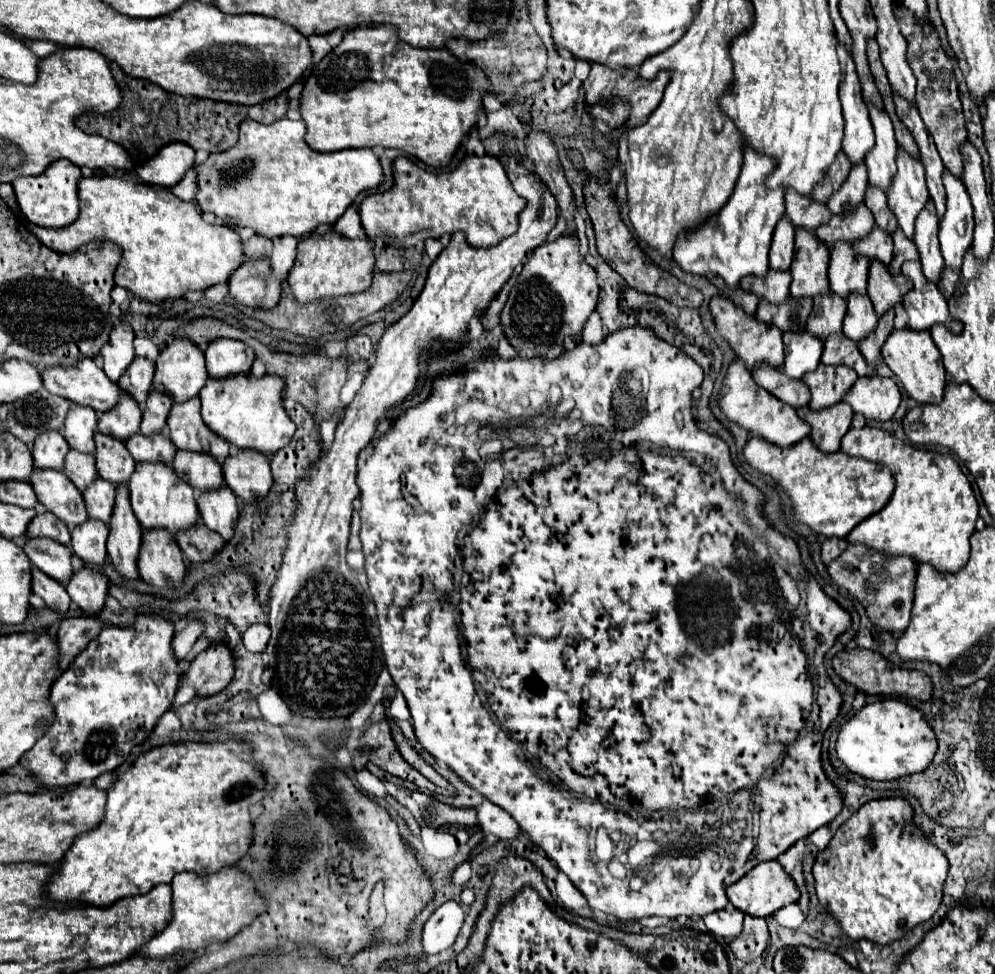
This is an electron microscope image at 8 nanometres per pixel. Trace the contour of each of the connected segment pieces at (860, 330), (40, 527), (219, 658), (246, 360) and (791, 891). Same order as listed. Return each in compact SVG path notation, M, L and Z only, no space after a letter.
M848 296L848 310L844 316L844 334L852 340L862 340L874 332L878 316L868 296Z
M42 512L42 514L36 514L32 524L28 526L28 532L26 536L34 538L34 536L46 536L46 538L52 538L52 540L60 540L62 544L68 544L70 542L70 532L68 532L68 526L52 516L52 512Z
M212 644L194 658L182 684L196 690L196 696L214 696L224 690L234 676L234 656L226 644Z
M218 338L206 348L206 368L212 378L228 378L234 374L246 374L252 368L254 352L240 340Z
M768 860L768 862L760 862L756 868L752 868L742 880L738 880L736 884L728 886L728 900L738 908L742 910L744 914L750 914L750 916L770 916L774 914L776 910L792 904L792 902L798 902L800 898L800 892L794 884L794 880L784 874L784 870L780 868L780 864L776 860Z

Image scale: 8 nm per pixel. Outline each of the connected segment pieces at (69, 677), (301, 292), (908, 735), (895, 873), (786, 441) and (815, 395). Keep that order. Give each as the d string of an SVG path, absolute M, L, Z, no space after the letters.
M138 614L132 626L106 626L96 640L92 640L84 652L80 652L72 664L54 682L50 700L56 708L56 718L50 726L44 726L44 736L28 750L20 764L38 776L38 782L56 788L66 784L92 782L100 774L116 770L126 762L130 750L144 742L154 730L162 714L172 706L180 670L178 658L172 650L174 624L158 614Z
M328 230L324 236L320 234L310 234L308 238L300 238L298 242L298 256L294 260L292 272L288 272L288 282L290 288L300 304L326 298L326 296L348 296L348 294L358 294L364 292L370 282L372 282L372 272L374 272L374 242L368 238L362 240L348 240L342 234Z
M888 698L866 704L852 720L848 720L836 740L838 758L856 774L872 780L894 780L914 772L922 772L936 754L936 734L932 732L924 712L902 702Z
M896 796L870 800L854 816L850 816L836 830L830 844L818 852L812 872L820 904L840 922L842 930L852 940L866 938L884 946L900 940L916 924L928 922L934 916L942 902L942 884L948 868L950 864L946 856L916 828L910 802Z
M734 360L728 368L728 374L724 378L724 386L720 392L720 408L724 410L724 414L734 420L736 424L740 424L742 428L746 428L748 432L766 438L768 442L776 444L776 446L792 446L796 442L800 442L802 438L808 436L808 424L804 424L794 408L788 408L788 404L776 400L776 396L772 396L770 392L764 392L764 388L760 388L750 370L746 368L746 364L742 360Z
M818 364L818 368L814 372L808 372L802 376L802 380L808 384L808 388L812 392L810 408L822 410L826 406L840 402L842 396L852 388L856 378L858 376L856 376L856 372L852 372L852 368Z

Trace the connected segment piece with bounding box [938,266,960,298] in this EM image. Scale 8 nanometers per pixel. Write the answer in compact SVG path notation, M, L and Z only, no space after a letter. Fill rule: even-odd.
M944 266L944 272L942 272L942 276L940 276L940 284L938 284L938 286L940 286L940 290L944 292L946 298L952 296L958 278L960 278L960 272L952 272L952 268Z

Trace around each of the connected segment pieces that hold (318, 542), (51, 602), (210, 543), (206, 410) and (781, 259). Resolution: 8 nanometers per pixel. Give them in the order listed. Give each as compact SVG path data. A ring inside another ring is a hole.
M504 146L502 156L508 160L506 172L514 190L528 200L520 214L518 232L490 248L472 248L460 232L452 236L448 248L432 262L424 290L412 310L382 336L368 378L356 398L346 406L342 422L338 422L334 444L308 468L306 480L298 482L298 508L288 526L282 568L270 594L272 638L266 650L270 656L268 668L272 672L272 688L280 692L296 716L350 716L356 706L366 702L382 670L380 652L366 614L368 592L364 592L346 564L350 516L354 510L352 502L358 498L358 452L376 436L378 418L382 418L392 404L406 400L414 392L418 360L432 348L432 342L436 338L458 340L466 332L476 310L484 310L494 300L514 268L524 262L526 252L544 244L548 232L556 226L558 204L550 188L536 172L524 168L510 148ZM328 594L334 594L334 598L328 598Z
M32 568L32 592L38 594L46 602L46 606L52 608L54 612L66 614L70 606L70 596L64 584L56 584L56 580L46 576L38 568Z
M200 522L196 524L196 528L180 532L180 536L176 536L176 542L182 548L186 560L194 564L210 560L224 546L224 538L218 532L210 532L210 528Z
M234 376L234 380L208 380L200 390L202 418L212 432L226 438L236 448L254 448L258 452L276 452L284 448L296 426L282 406L284 380L280 376Z
M782 216L776 224L770 248L770 266L774 270L788 270L794 256L794 228L788 224L788 216Z

